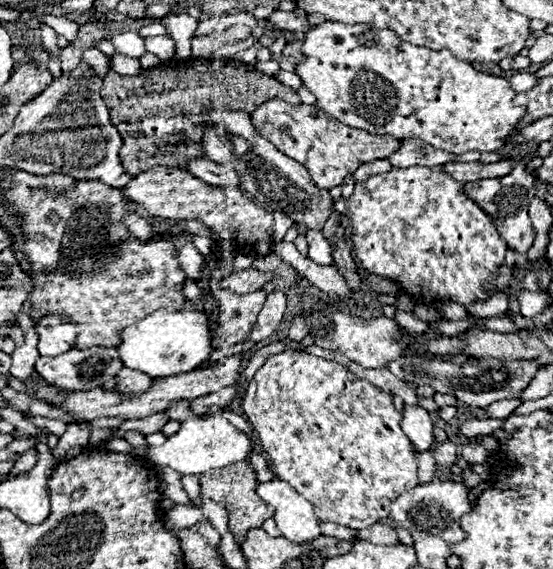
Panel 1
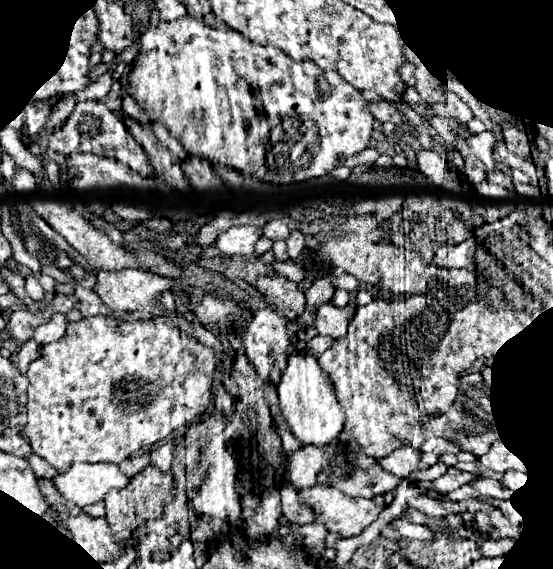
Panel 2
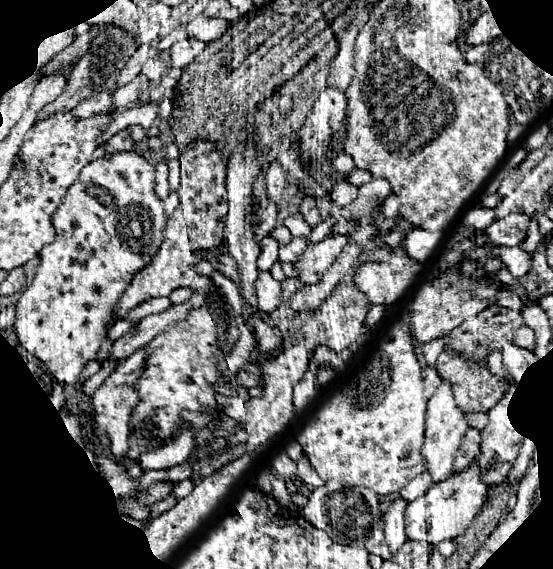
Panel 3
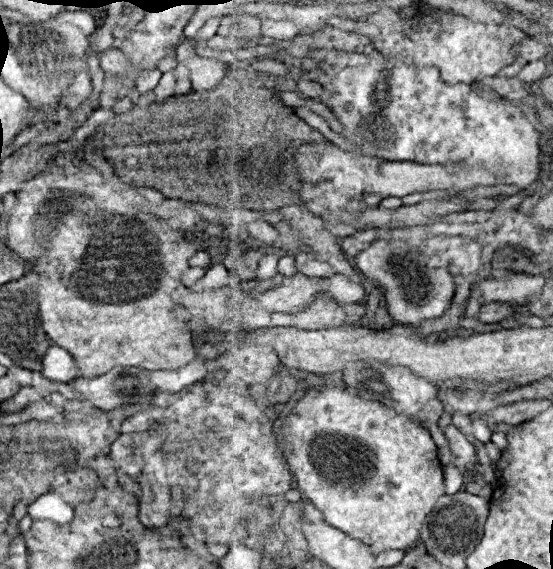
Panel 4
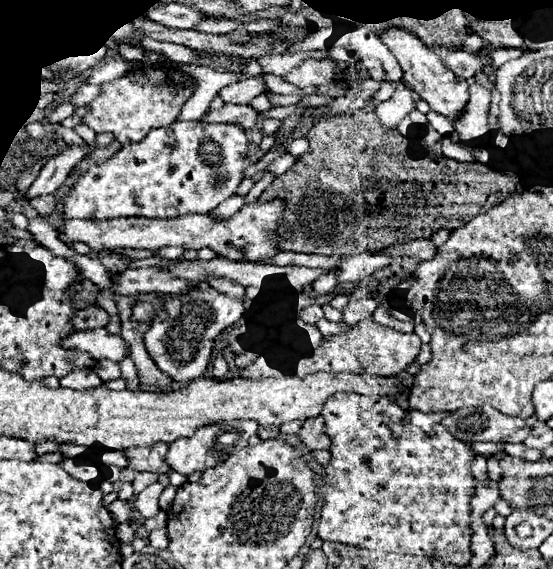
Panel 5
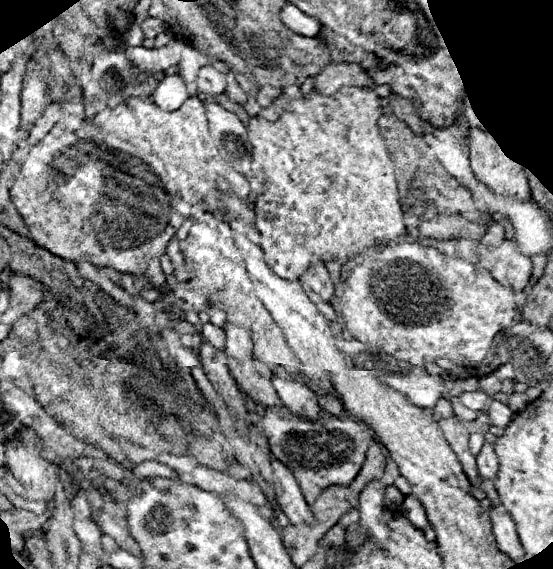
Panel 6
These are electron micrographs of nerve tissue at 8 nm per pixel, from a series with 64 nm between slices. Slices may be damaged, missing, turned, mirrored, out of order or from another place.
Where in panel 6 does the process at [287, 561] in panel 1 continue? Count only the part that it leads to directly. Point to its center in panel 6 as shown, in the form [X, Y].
[496, 162]

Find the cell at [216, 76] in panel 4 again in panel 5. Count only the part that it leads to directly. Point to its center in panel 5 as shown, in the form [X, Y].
[396, 110]

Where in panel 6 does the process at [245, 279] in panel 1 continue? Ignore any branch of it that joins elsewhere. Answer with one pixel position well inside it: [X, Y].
[238, 350]

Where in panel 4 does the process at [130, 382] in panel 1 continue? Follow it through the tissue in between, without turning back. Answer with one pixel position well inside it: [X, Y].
[136, 424]

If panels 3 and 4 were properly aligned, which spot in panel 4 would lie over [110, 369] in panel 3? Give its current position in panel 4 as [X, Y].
[496, 205]

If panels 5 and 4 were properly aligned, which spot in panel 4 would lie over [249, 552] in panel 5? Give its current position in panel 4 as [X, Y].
[361, 501]

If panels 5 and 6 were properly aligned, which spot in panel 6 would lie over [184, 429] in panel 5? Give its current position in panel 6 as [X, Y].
[399, 404]

